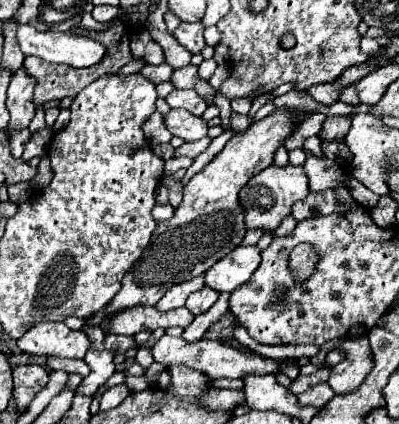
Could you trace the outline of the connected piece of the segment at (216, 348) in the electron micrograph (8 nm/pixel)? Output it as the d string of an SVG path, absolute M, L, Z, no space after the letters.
M164 334L162 338L158 338L152 348L150 348L154 360L158 364L162 364L164 368L172 368L176 364L188 364L188 368L196 368L198 372L204 372L208 378L240 378L244 374L272 374L278 372L278 362L270 360L270 358L262 358L258 354L246 354L240 352L232 346L226 346L222 342L214 342L214 340L196 340L196 342L186 342L184 338L174 338Z

